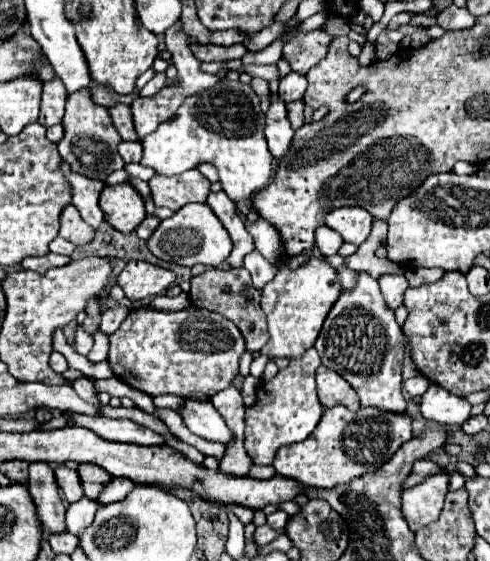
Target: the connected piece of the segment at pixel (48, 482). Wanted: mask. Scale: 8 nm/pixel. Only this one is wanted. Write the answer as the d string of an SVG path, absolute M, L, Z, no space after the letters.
M46 462L30 464L30 478L28 478L28 492L36 504L38 518L42 522L44 532L48 534L62 534L66 532L66 506L62 504L58 484L54 478L54 470Z

